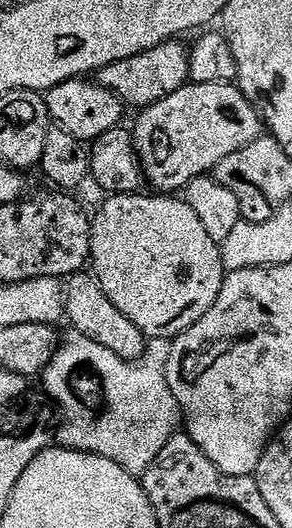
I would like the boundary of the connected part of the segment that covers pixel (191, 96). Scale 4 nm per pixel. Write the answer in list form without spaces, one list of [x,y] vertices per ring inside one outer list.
[[[233,83],[184,85],[175,95],[159,99],[159,103],[140,110],[136,116],[137,126],[132,126],[131,132],[148,184],[165,195],[183,191],[195,178],[212,174],[227,155],[235,155],[235,151],[263,136],[257,108]]]

